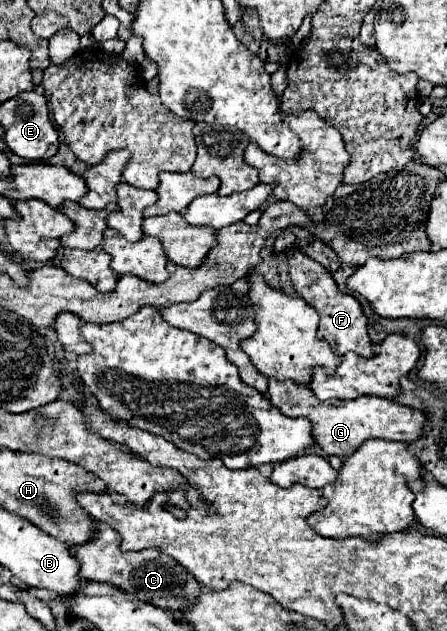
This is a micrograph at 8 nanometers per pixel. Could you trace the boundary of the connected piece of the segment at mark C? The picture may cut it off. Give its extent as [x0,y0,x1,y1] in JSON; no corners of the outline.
[72,523,206,611]

